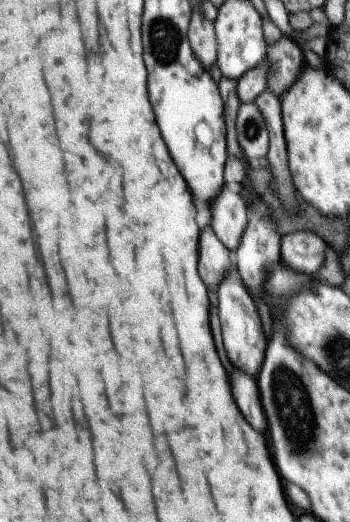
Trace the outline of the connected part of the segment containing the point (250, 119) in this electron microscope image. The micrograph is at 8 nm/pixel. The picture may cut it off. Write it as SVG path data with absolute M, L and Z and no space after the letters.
M240 104L236 117L236 132L241 151L249 163L266 157L270 139L264 117L257 105Z

